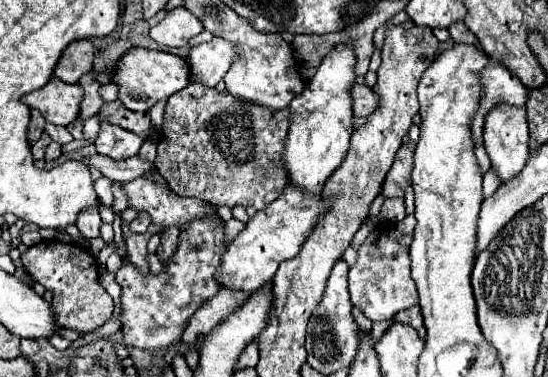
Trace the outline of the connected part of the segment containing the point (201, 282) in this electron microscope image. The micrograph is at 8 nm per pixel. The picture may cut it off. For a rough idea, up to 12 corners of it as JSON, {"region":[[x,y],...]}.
{"region":[[222,219],[180,229],[162,273],[116,271],[128,347],[180,343],[212,299]]}

